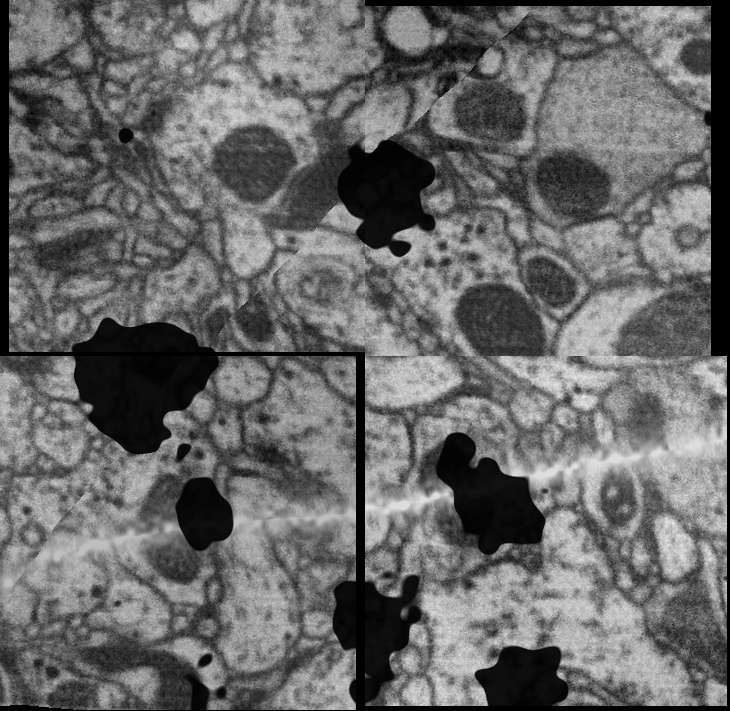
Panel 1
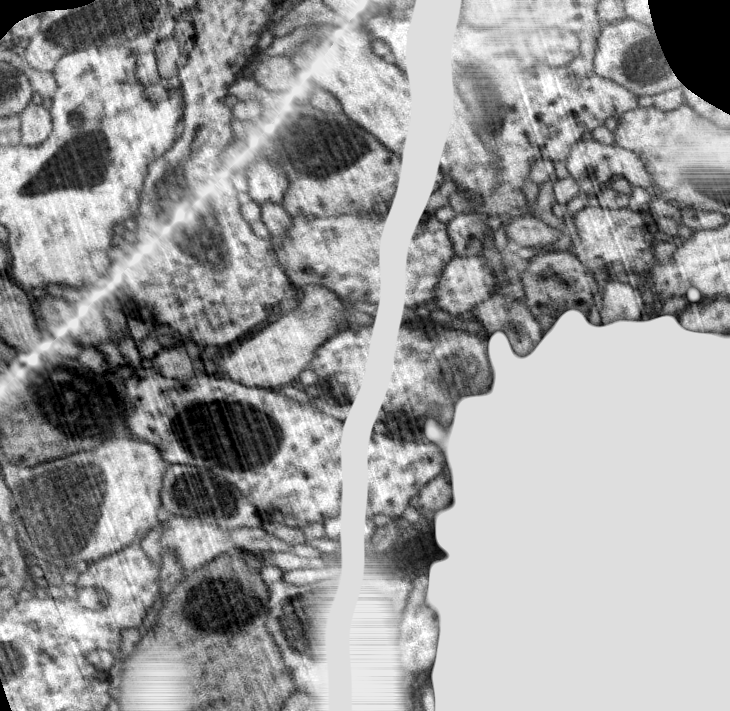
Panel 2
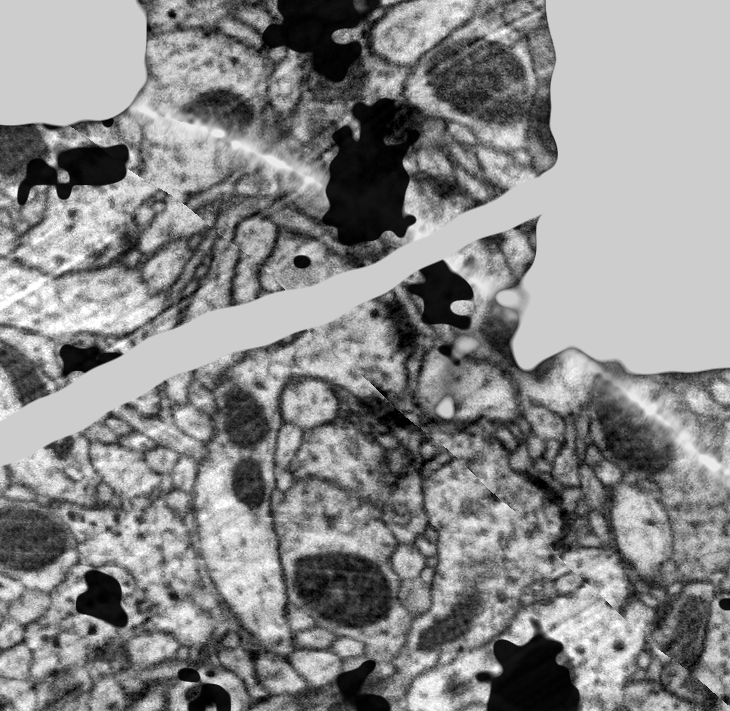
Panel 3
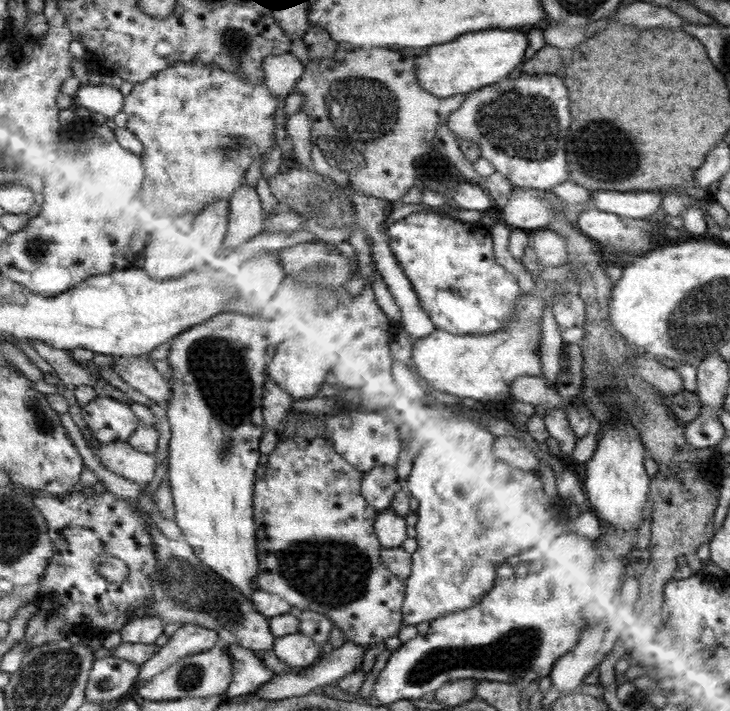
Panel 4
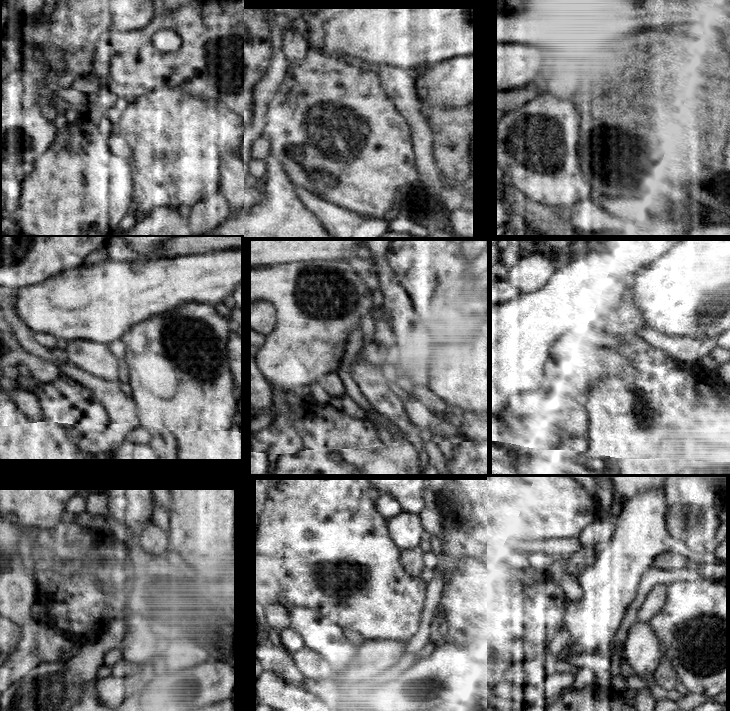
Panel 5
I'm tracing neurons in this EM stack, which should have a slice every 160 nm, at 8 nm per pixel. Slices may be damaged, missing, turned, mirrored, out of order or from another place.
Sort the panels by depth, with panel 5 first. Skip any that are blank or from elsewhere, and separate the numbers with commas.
5, 4, 3, 2, 1

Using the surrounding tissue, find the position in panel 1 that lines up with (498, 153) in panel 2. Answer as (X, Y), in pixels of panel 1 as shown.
(174, 473)

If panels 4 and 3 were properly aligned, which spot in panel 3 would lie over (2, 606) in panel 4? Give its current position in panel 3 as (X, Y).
(17, 620)

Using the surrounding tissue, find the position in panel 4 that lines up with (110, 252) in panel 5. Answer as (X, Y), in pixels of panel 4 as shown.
(141, 265)

